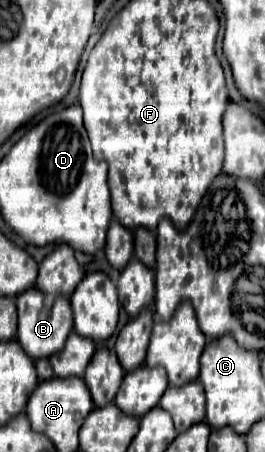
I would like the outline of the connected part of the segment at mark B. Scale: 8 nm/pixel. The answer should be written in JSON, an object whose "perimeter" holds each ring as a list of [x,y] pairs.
{"perimeter":[[[32,287],[32,289],[28,289],[28,293],[20,293],[20,297],[16,299],[16,305],[18,305],[18,335],[16,335],[16,339],[20,341],[22,349],[32,359],[40,359],[40,357],[48,357],[52,353],[58,353],[64,347],[68,333],[72,331],[70,301],[66,297],[58,297],[50,305],[50,309],[46,309],[44,293],[40,293],[40,289]]]}

